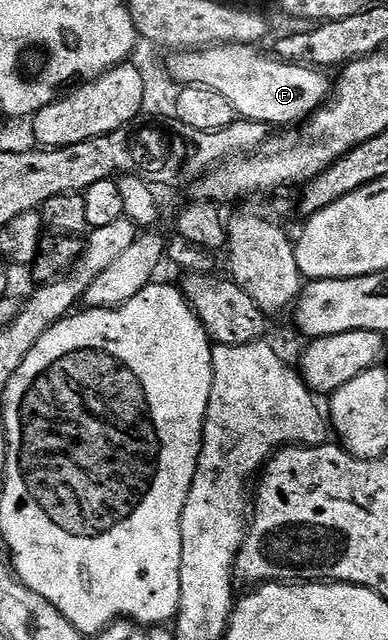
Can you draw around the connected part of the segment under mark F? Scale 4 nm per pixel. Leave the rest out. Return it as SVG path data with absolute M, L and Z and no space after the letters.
M214 44L196 52L178 52L168 57L169 76L181 86L201 84L219 90L219 94L231 102L240 119L270 126L300 125L329 99L330 77L328 80L324 71L312 66L290 64L288 60L279 60L272 55L264 56L261 50L251 44Z

